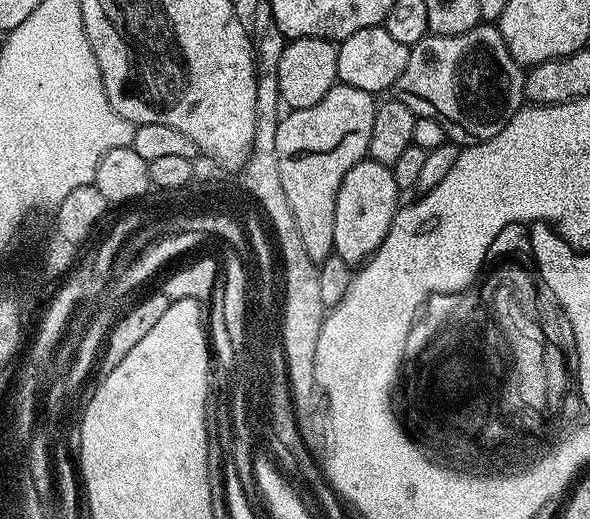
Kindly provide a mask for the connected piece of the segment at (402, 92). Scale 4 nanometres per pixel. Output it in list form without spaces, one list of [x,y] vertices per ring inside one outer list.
[[[481,25],[466,33],[457,35],[424,35],[422,41],[408,49],[406,69],[398,77],[394,88],[394,97],[406,105],[417,117],[433,119],[442,125],[445,136],[461,148],[472,147],[482,141],[490,141],[525,106],[524,77],[525,68],[510,53],[502,37],[499,26]]]

